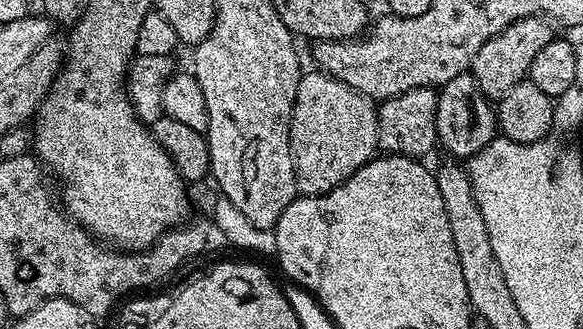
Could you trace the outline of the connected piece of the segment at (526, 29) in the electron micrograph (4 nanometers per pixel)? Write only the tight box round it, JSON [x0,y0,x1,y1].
[468,17,556,103]

